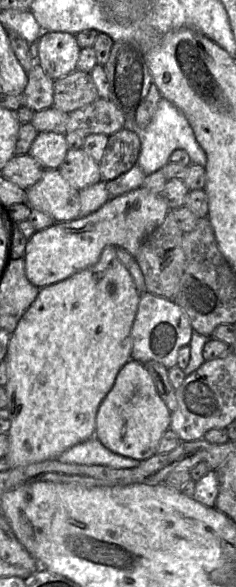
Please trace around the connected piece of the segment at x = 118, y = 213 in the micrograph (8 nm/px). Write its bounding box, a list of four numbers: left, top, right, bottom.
[24,186,169,288]

